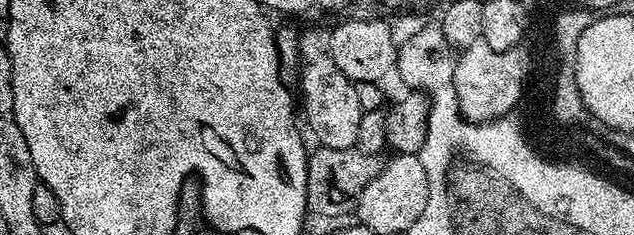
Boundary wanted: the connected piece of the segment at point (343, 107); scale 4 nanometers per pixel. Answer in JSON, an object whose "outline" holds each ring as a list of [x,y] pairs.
{"outline":[[[324,57],[308,61],[302,67],[299,86],[303,88],[301,114],[307,117],[307,126],[316,138],[314,141],[325,148],[352,149],[363,119],[355,83],[345,76],[345,72],[341,72],[341,68],[337,68],[337,64],[333,64],[331,58]]]}

